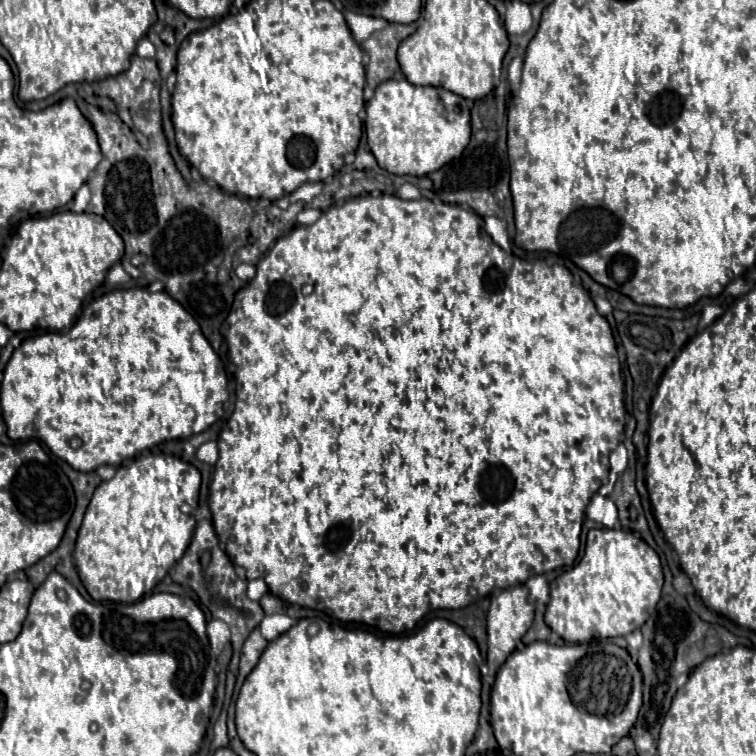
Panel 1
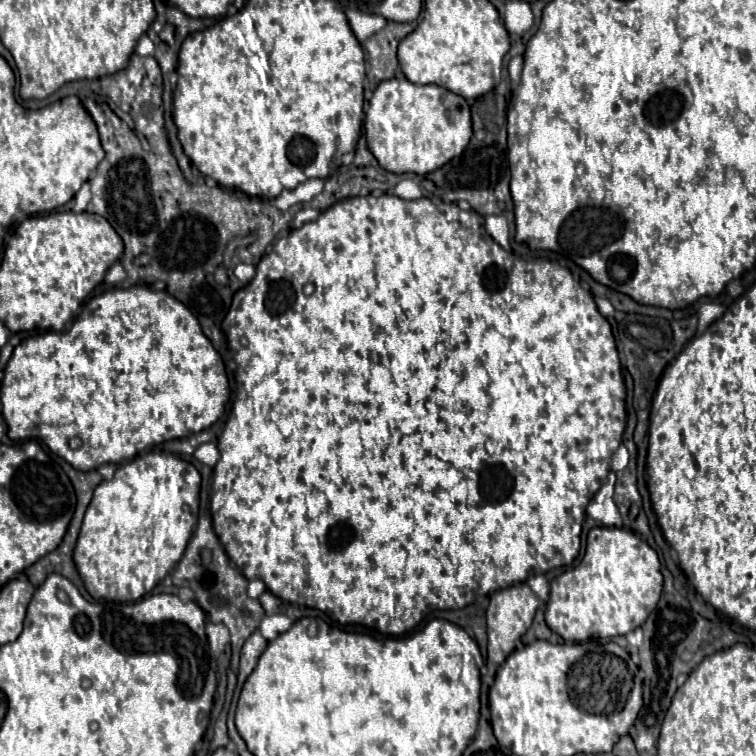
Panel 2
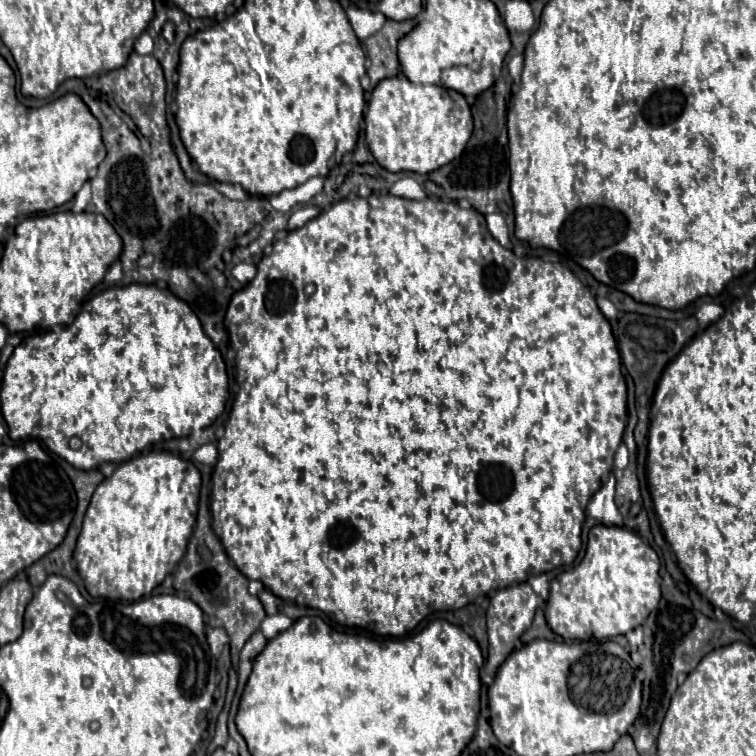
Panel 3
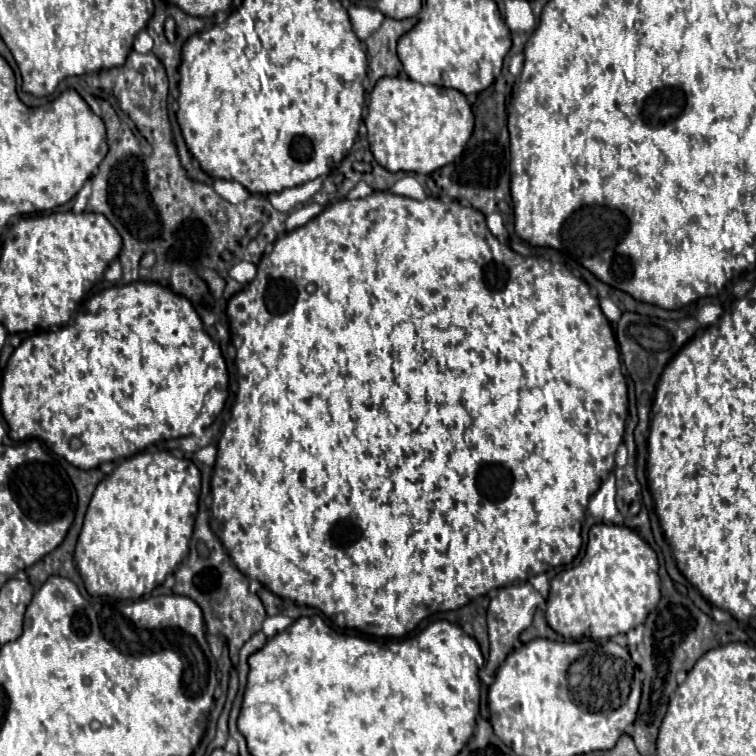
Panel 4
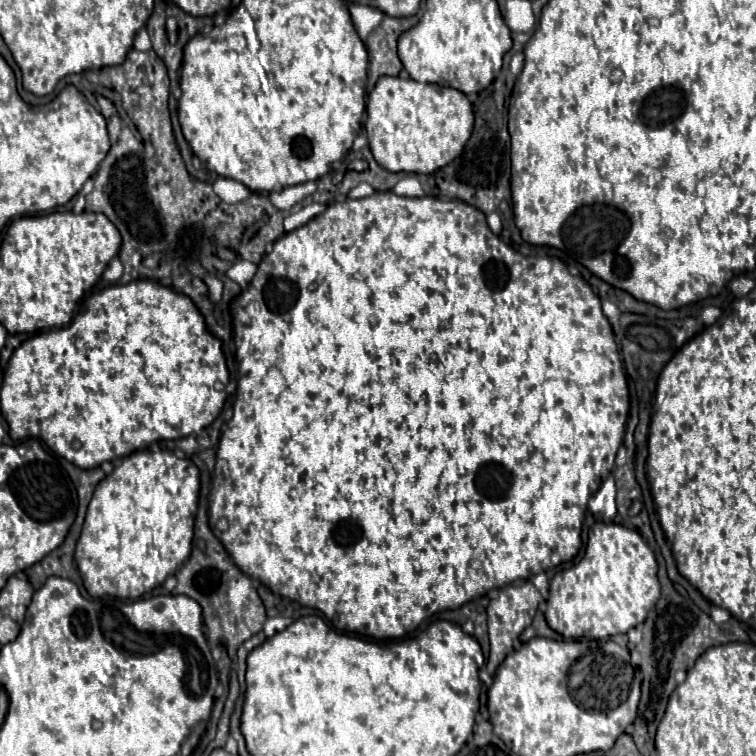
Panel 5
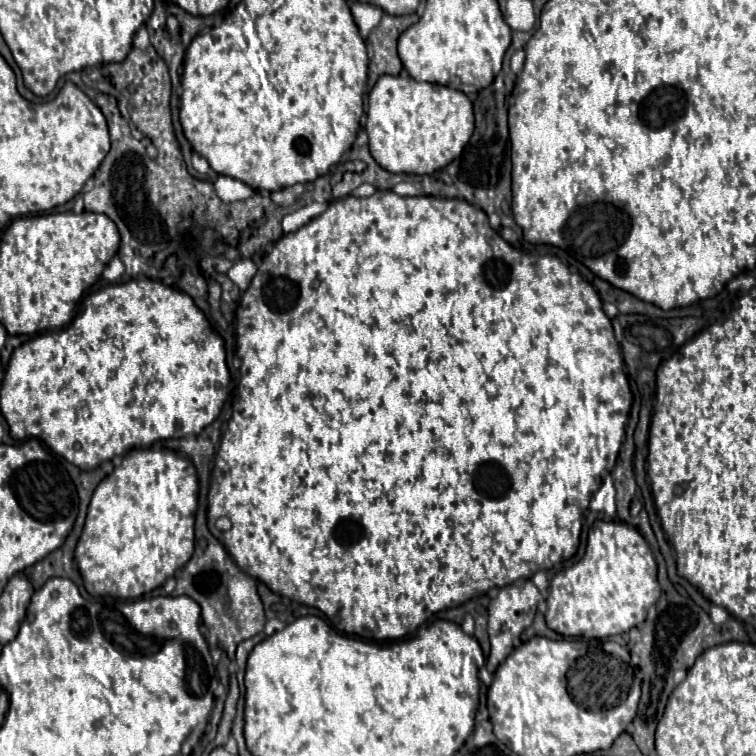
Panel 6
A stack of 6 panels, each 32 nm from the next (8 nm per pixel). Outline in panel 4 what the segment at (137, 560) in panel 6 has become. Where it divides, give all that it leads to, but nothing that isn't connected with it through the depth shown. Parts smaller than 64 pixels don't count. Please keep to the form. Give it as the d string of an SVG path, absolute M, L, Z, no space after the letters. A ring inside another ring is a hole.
M145 450L122 460L114 472L96 486L75 547L74 560L88 594L138 600L160 586L188 556L194 518L198 512L198 494L200 472L192 460L176 458L166 450Z

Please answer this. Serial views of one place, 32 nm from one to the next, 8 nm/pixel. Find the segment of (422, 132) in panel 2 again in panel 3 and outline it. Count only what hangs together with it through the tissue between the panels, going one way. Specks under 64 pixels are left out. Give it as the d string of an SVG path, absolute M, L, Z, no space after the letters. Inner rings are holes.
M404 76L384 78L376 84L364 122L368 148L388 172L430 174L458 158L472 136L472 112L460 92L414 84Z

